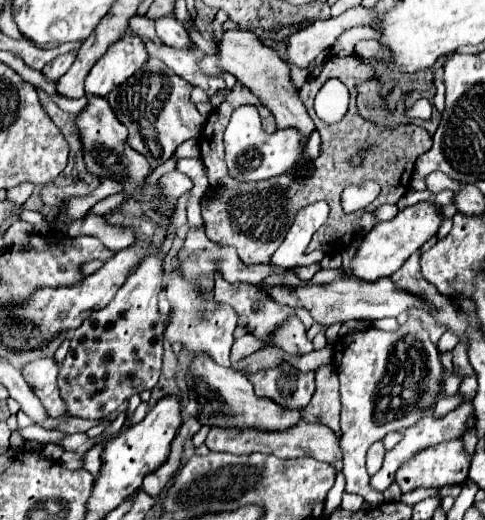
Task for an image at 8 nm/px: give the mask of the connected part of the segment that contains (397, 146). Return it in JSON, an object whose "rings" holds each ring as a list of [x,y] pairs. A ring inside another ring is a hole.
{"rings":[[[329,56],[329,60],[325,62],[325,68],[321,70],[319,76],[311,78],[311,118],[321,134],[321,154],[311,162],[309,170],[291,170],[287,174],[269,178],[269,180],[261,180],[261,182],[237,182],[229,176],[227,166],[224,160],[224,145],[222,130],[213,130],[215,126],[223,126],[229,122],[231,112],[241,104],[253,104],[259,108],[261,114],[261,122],[263,128],[267,132],[277,130],[275,128],[275,120],[271,116],[271,110],[267,110],[265,104],[259,102],[259,98],[255,98],[251,94],[251,90],[247,90],[247,86],[237,84],[231,92],[231,96],[225,100],[225,104],[221,104],[215,114],[211,112],[207,116],[207,122],[203,126],[203,132],[199,136],[199,148],[201,148],[201,160],[207,168],[207,176],[211,182],[211,188],[219,192],[217,198],[203,198],[201,202],[201,216],[205,222],[205,232],[209,236],[209,240],[217,242],[217,244],[227,244],[227,246],[235,246],[237,252],[241,254],[243,262],[249,264],[259,264],[259,262],[269,262],[273,252],[279,248],[279,244],[283,242],[287,230],[293,224],[295,214],[305,208],[307,204],[313,204],[317,200],[327,200],[331,212],[327,222],[313,234],[313,240],[307,248],[307,252],[313,250],[323,250],[327,256],[339,254],[341,250],[345,250],[353,238],[355,238],[355,228],[359,226],[359,220],[365,212],[373,212],[377,206],[381,204],[397,204],[399,198],[407,192],[409,188],[409,180],[413,174],[413,166],[415,160],[429,150],[433,138],[431,134],[417,126],[417,124],[399,124],[399,126],[377,126],[371,120],[365,120],[357,106],[355,106],[355,98],[357,98],[357,84],[363,84],[367,80],[375,78],[375,68],[371,62],[363,62],[357,56]],[[327,78],[341,78],[341,82],[351,90],[351,104],[349,110],[345,114],[345,118],[339,124],[327,126],[323,124],[315,112],[313,112],[313,98],[317,94],[317,90],[323,86],[323,82]],[[359,156],[361,164],[353,166],[351,160]],[[363,182],[377,182],[381,186],[381,194],[375,198],[373,204],[369,204],[365,210],[359,210],[355,214],[345,214],[341,208],[341,192],[345,186],[351,184],[363,184]]]}

